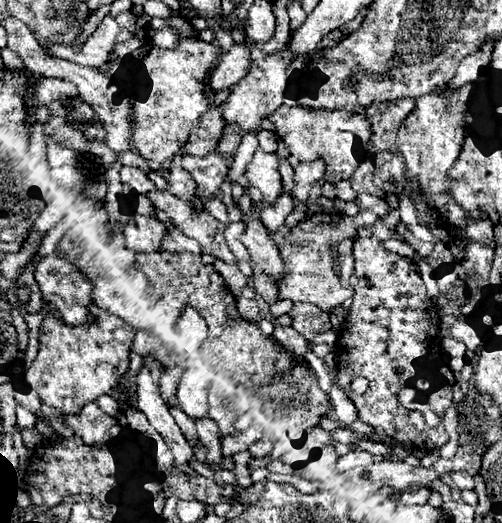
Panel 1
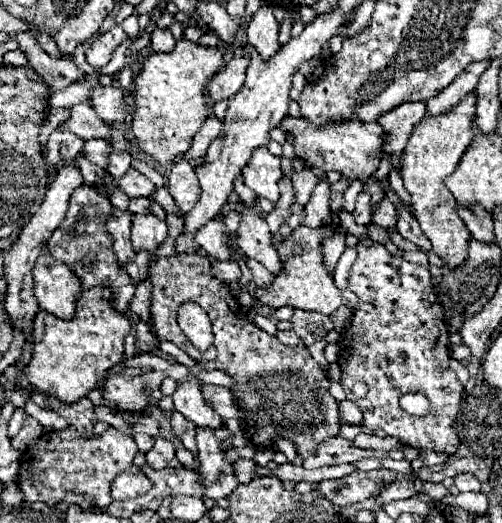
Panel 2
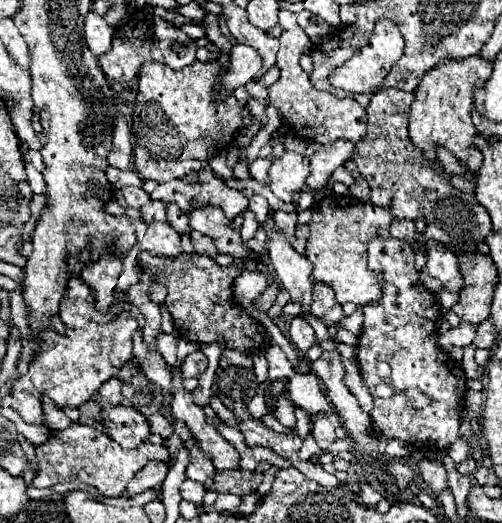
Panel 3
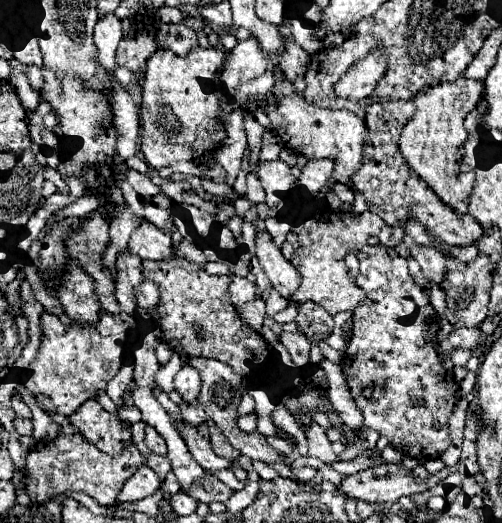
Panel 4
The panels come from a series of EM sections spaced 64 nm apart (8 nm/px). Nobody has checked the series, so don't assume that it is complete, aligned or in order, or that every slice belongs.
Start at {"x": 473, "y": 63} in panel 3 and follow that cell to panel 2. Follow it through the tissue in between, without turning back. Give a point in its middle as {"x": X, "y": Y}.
{"x": 436, "y": 148}

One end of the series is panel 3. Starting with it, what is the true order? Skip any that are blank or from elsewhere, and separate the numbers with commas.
3, 4, 1, 2

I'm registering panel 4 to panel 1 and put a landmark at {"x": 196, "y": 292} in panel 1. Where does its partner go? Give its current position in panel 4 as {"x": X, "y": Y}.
{"x": 200, "y": 296}

